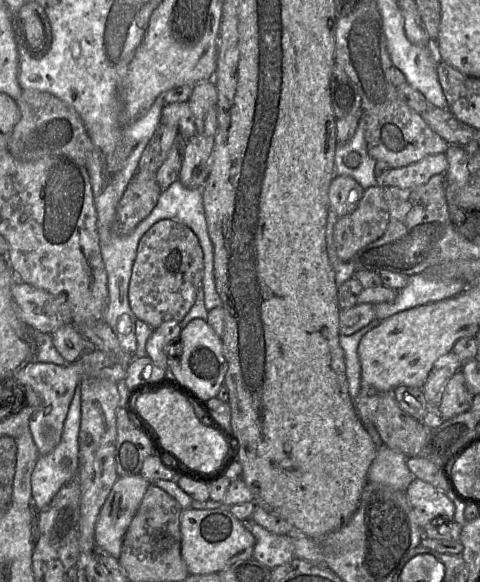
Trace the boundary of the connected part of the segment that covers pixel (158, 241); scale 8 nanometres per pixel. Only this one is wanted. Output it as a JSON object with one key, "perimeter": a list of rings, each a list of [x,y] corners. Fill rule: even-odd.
{"perimeter":[[[173,220],[157,222],[138,245],[129,285],[132,312],[153,329],[168,321],[181,322],[195,303],[203,274],[203,250],[196,234]]]}

